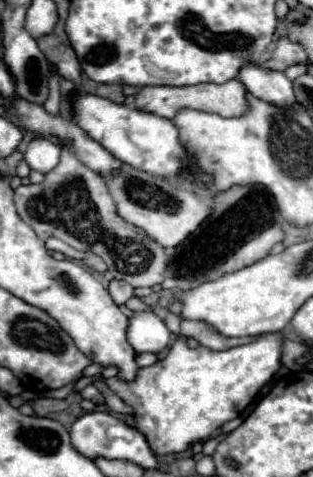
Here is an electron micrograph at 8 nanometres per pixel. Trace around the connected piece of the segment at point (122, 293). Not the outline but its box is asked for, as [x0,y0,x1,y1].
[108,280,132,306]

